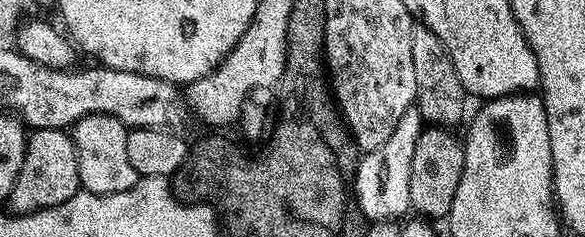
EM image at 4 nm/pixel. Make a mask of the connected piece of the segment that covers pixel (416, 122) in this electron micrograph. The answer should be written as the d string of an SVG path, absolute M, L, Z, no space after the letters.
M414 105L409 106L401 113L401 121L397 121L397 129L393 129L389 141L385 141L385 145L381 145L381 149L368 151L360 158L359 165L355 169L353 190L355 198L359 200L359 207L363 210L364 220L383 221L399 217L395 215L404 214L403 216L406 216L408 214L411 206L409 195L410 165L413 162L413 153L417 146L418 137L424 131L424 128L425 124L423 118L419 115L419 108Z

